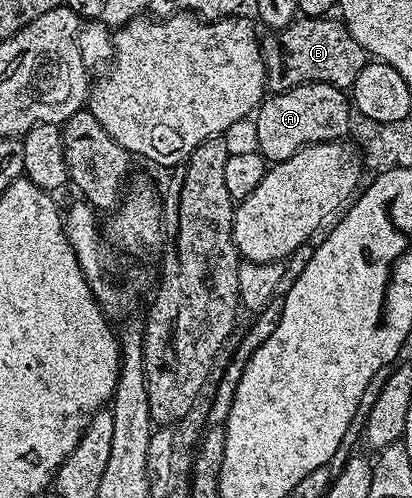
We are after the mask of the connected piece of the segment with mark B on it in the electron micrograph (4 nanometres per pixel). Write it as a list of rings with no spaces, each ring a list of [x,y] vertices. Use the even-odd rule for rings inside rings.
[[[295,17],[289,26],[280,32],[270,32],[261,39],[262,59],[266,69],[266,88],[270,94],[282,94],[309,82],[323,82],[339,88],[353,86],[360,68],[368,61],[366,49],[348,32],[341,21],[333,17],[304,18]]]

